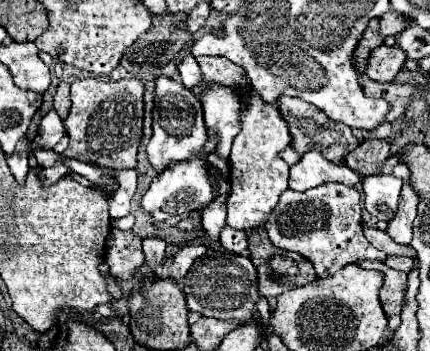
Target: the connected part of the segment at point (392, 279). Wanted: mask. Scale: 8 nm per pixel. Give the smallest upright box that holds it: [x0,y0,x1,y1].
[359,261,407,331]

